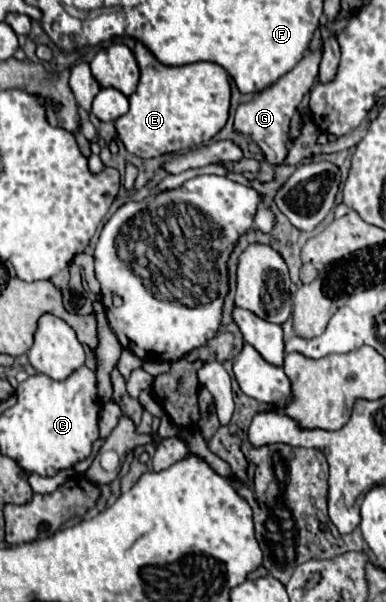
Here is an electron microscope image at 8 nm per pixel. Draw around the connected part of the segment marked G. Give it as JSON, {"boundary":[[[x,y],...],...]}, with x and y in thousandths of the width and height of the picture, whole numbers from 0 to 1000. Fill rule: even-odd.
{"boundary":[[[834,81],[793,85],[793,91],[782,95],[782,101],[756,118],[746,118],[736,128],[725,128],[710,141],[699,141],[679,154],[668,154],[653,168],[627,171],[617,178],[617,184],[611,184],[611,194],[606,194],[611,218],[648,224],[674,241],[674,248],[684,251],[689,267],[705,277],[731,274],[736,264],[741,264],[741,257],[746,257],[741,234],[746,234],[746,218],[751,218],[751,198],[767,188],[772,174],[782,171],[788,158],[798,158],[803,148],[813,145],[819,128],[824,128],[829,98],[834,98]]]}

